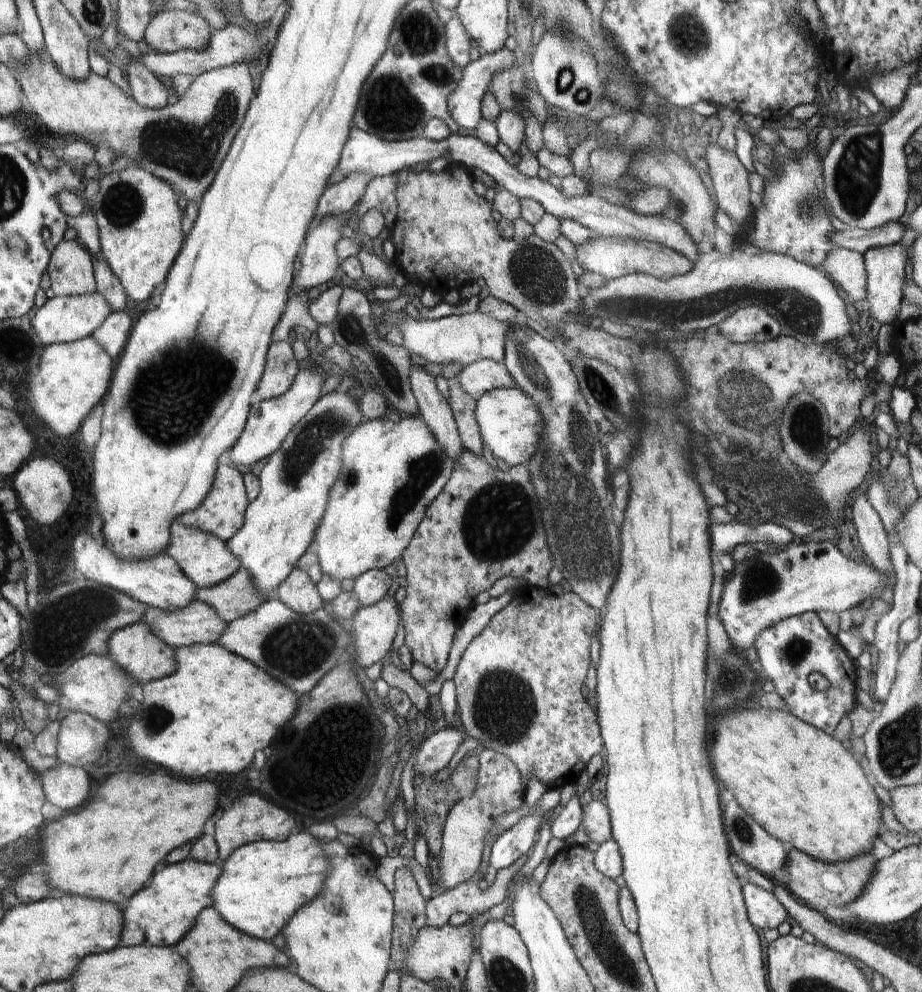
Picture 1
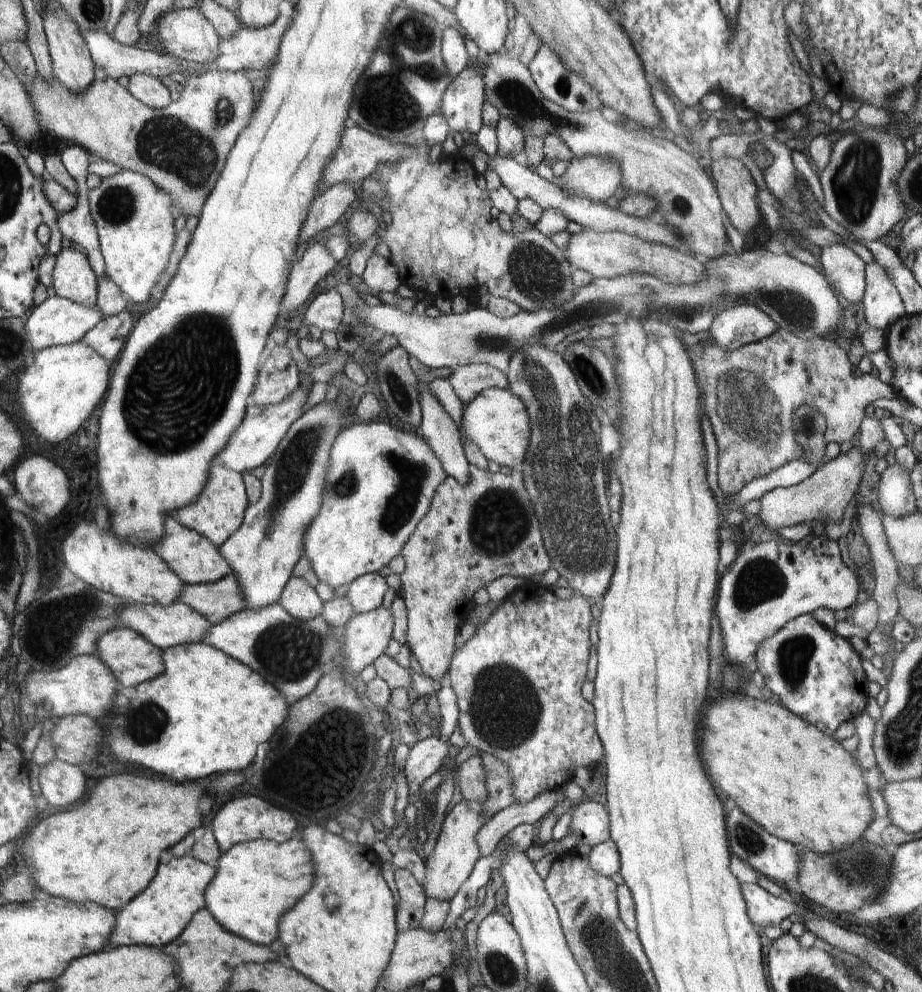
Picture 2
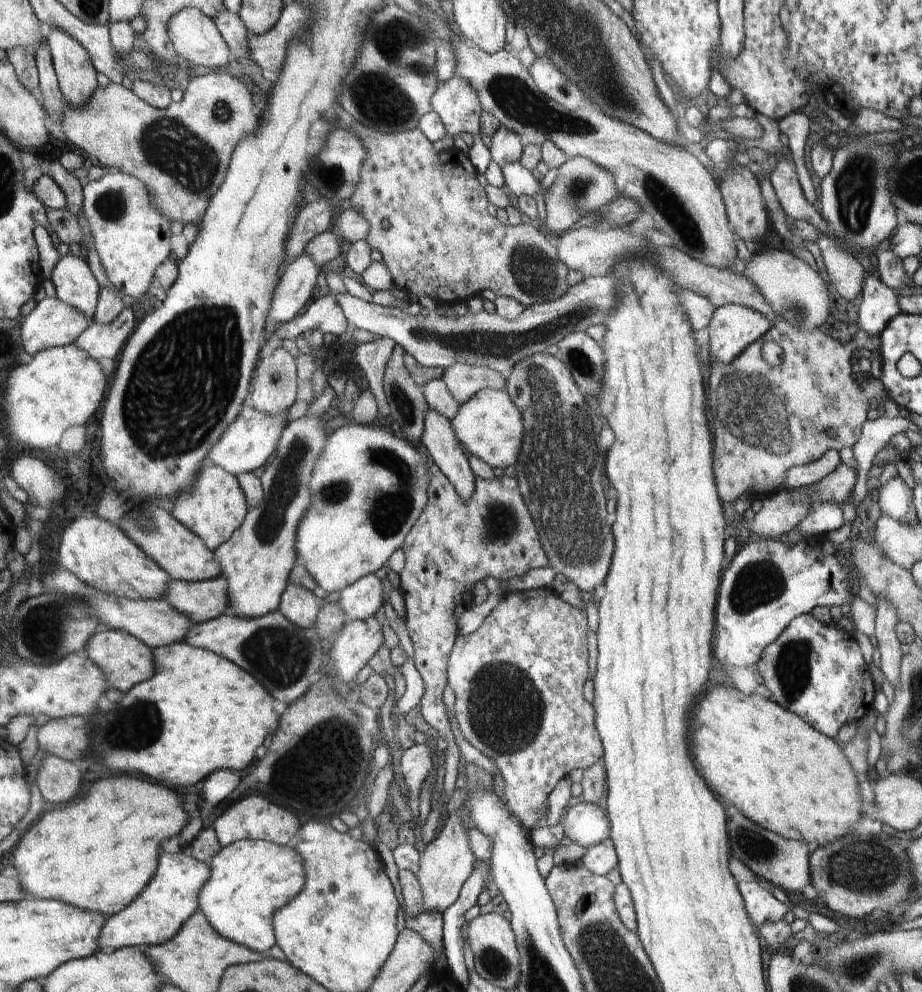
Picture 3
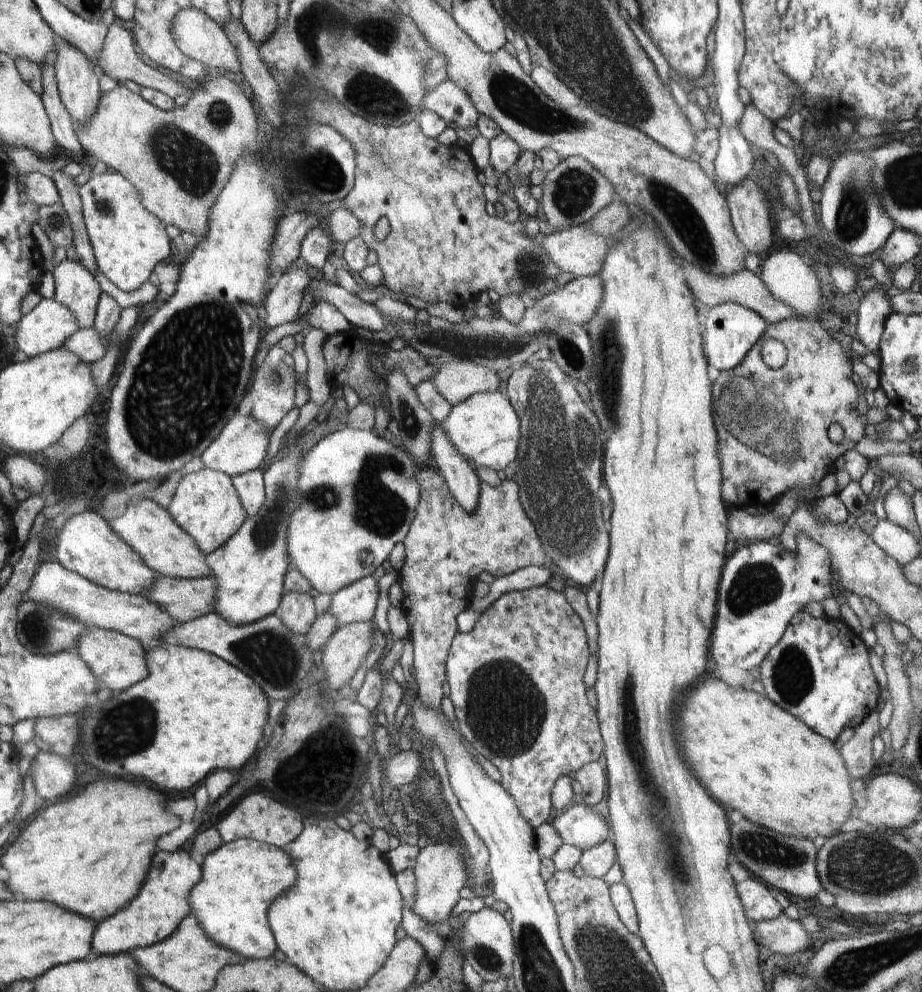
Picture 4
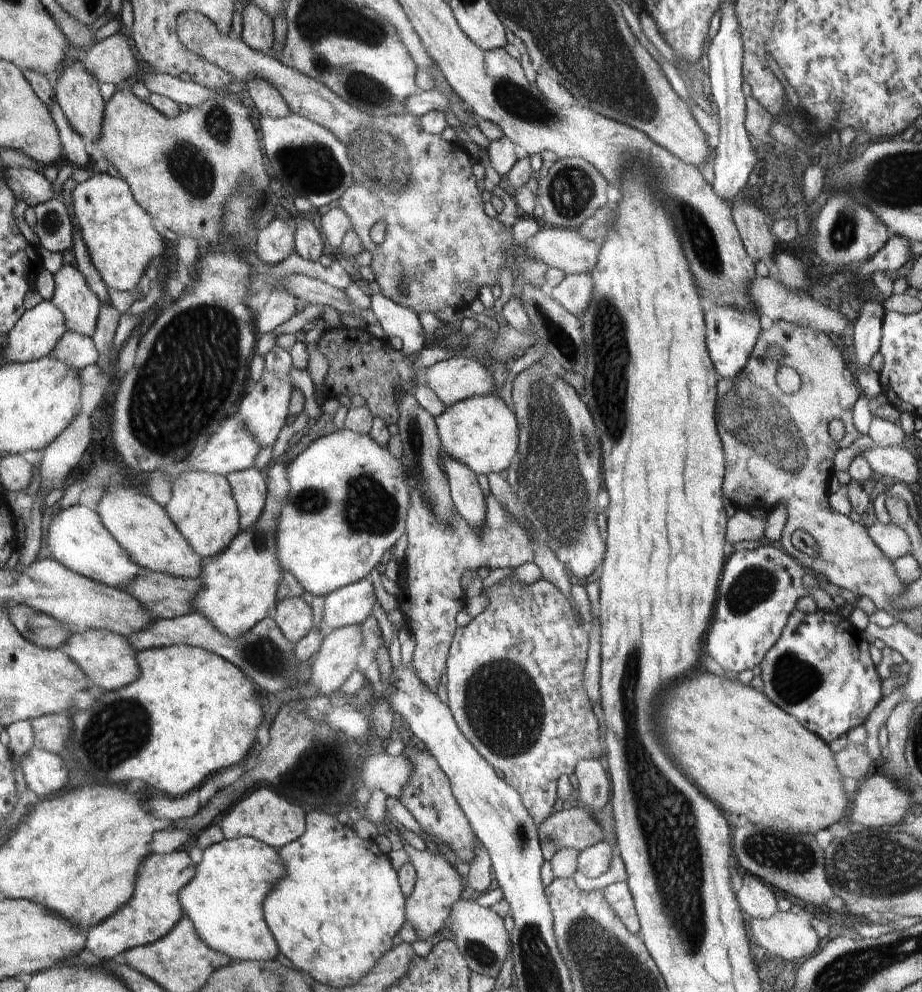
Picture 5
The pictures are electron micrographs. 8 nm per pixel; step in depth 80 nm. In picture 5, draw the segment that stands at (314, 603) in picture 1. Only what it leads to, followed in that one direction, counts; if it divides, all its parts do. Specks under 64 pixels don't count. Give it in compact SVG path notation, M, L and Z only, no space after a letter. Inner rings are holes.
M302 597L282 599L277 602L274 609L273 619L286 638L292 642L297 643L302 640L314 627L312 607Z

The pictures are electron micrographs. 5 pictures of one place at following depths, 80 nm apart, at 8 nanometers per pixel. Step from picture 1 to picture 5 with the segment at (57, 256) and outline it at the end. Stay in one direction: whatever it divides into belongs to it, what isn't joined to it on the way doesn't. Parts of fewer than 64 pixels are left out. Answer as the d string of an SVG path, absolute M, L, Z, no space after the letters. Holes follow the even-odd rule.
M62 265L54 274L52 302L62 311L68 331L92 336L101 302L90 290L84 275L71 265Z

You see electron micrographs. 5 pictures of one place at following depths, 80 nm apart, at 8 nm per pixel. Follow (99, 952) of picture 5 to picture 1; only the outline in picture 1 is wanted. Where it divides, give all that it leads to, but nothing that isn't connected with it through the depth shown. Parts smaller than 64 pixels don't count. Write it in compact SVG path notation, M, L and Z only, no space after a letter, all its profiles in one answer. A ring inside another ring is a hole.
M185 859L176 864L163 864L124 908L121 947L149 944L174 947L189 934L202 910L212 907L210 892L222 874L220 863L202 863Z

